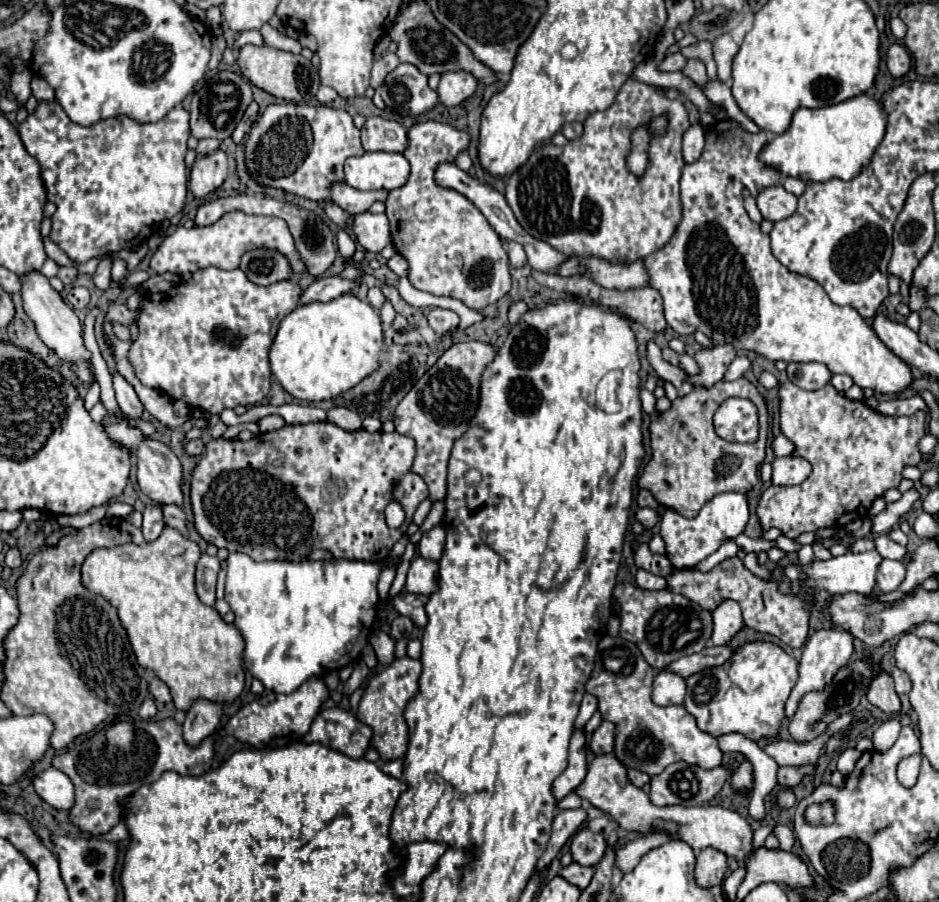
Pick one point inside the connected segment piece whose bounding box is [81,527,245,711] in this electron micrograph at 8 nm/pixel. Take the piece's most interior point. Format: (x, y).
(184, 642)

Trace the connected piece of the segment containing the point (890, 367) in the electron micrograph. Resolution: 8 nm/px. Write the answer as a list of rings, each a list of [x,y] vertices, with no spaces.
[[[723,119],[717,127],[707,131],[701,159],[683,167],[679,179],[683,207],[681,223],[669,243],[645,259],[647,271],[651,271],[649,285],[663,297],[669,327],[679,335],[691,335],[699,329],[713,345],[729,343],[739,351],[755,351],[771,361],[817,361],[827,365],[831,373],[849,375],[861,389],[873,389],[881,395],[905,391],[915,379],[911,367],[883,345],[853,307],[835,305],[819,283],[783,267],[771,253],[769,235],[749,219],[743,207],[741,189],[747,187],[751,193],[759,193],[765,187],[777,185],[781,179],[779,171],[763,167],[757,159],[759,147],[767,141],[767,131],[749,133],[737,121]]]

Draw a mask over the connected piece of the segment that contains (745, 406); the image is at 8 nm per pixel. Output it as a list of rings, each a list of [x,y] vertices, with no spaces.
[[[725,399],[715,413],[715,431],[725,441],[753,443],[759,437],[757,407],[749,399]]]

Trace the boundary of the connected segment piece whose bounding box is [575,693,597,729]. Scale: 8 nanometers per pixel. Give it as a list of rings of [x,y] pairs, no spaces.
[[[585,693],[583,701],[581,701],[581,709],[579,709],[579,715],[577,715],[577,721],[575,721],[575,727],[577,729],[583,729],[585,723],[591,719],[591,715],[597,711],[597,697],[591,695],[591,693]]]

